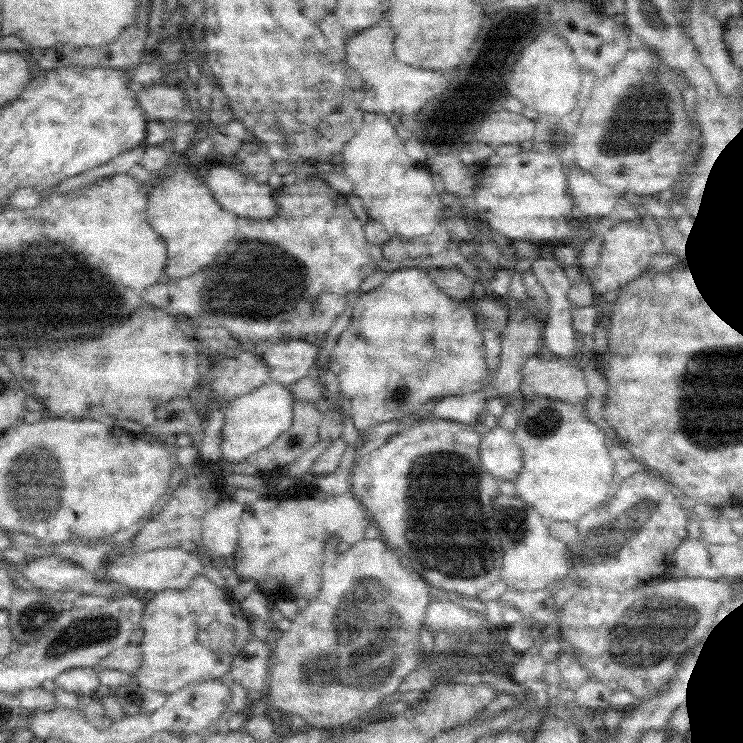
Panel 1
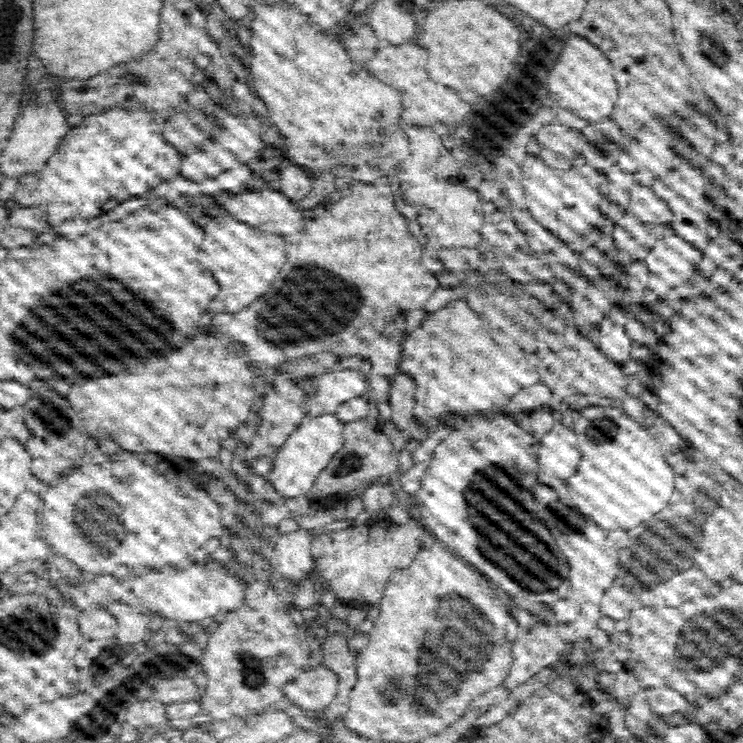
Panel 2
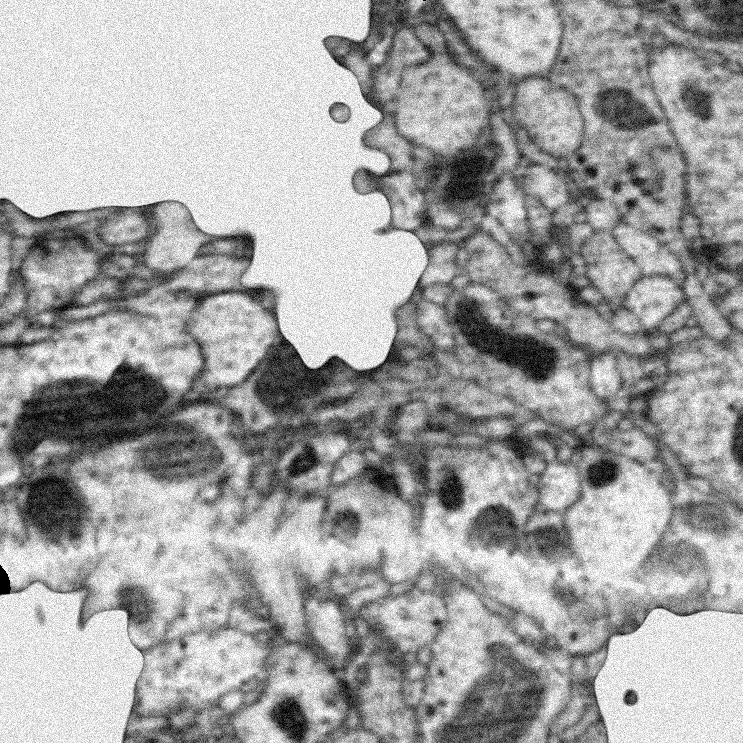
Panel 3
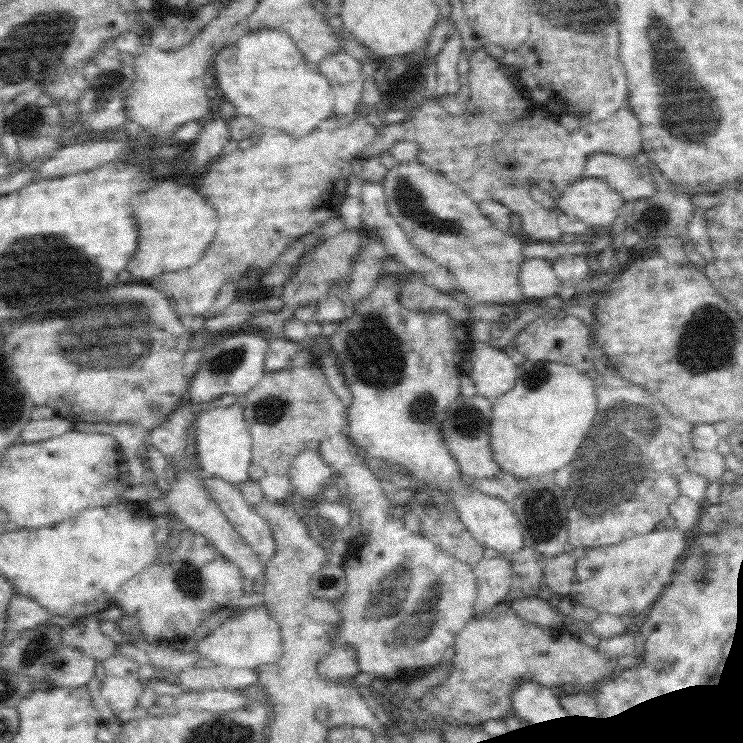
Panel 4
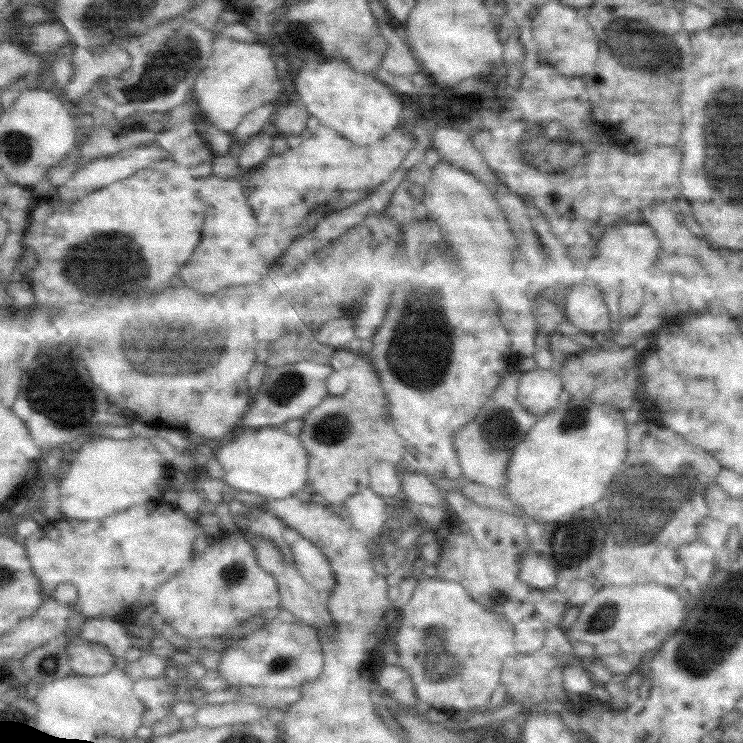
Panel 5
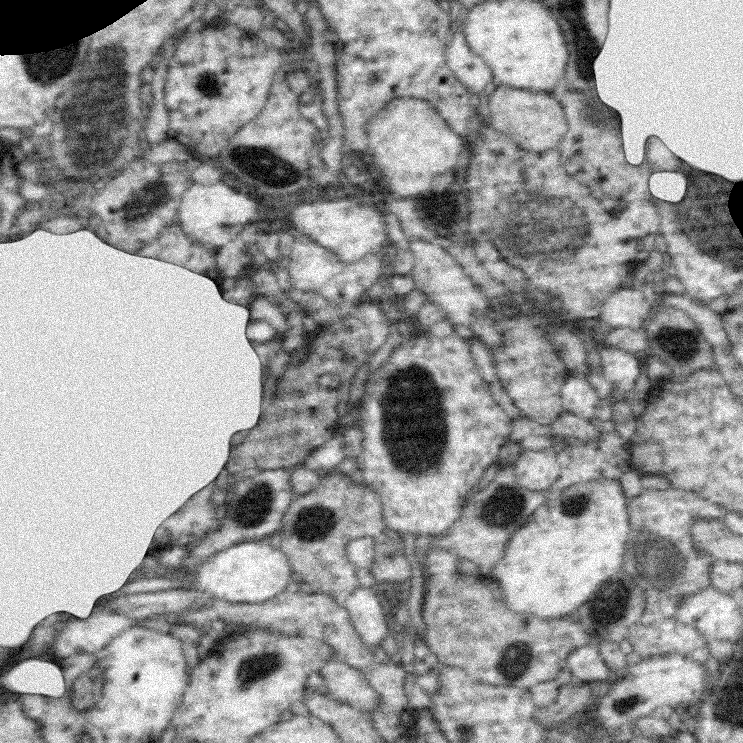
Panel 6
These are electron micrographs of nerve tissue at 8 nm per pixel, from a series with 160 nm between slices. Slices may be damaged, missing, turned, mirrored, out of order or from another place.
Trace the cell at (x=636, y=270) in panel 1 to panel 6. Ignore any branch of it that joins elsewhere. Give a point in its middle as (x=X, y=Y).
(x=626, y=310)

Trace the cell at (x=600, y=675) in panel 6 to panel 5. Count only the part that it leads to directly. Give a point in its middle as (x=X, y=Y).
(x=536, y=572)

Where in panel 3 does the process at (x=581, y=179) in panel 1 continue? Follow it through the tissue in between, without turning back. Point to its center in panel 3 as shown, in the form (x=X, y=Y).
(x=654, y=259)

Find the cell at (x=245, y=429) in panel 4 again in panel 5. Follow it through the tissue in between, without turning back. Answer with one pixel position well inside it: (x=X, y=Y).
(x=272, y=464)

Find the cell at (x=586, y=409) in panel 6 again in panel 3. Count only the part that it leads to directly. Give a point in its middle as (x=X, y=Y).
(x=606, y=381)

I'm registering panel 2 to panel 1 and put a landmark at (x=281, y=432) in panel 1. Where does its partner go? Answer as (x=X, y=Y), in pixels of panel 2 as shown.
(x=345, y=455)

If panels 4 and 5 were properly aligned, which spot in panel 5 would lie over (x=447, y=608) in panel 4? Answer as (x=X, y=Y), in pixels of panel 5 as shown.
(x=486, y=654)

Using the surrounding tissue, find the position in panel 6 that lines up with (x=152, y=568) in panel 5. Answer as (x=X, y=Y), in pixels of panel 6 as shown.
(x=165, y=695)

